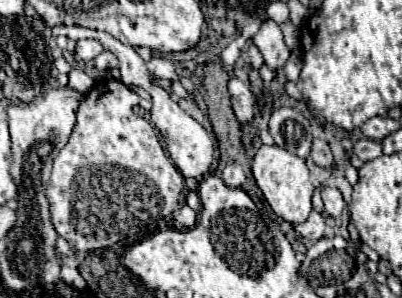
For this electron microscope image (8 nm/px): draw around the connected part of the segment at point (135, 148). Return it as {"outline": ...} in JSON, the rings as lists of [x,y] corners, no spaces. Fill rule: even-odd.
{"outline":[[[101,79],[101,81],[97,81],[91,87],[91,91],[87,93],[85,101],[81,103],[81,109],[77,109],[77,125],[75,125],[75,129],[73,129],[67,145],[59,151],[59,155],[53,161],[53,171],[51,171],[51,179],[49,179],[49,185],[47,185],[47,199],[49,199],[49,205],[51,205],[51,221],[53,221],[55,229],[57,229],[57,233],[63,239],[67,239],[77,251],[95,251],[95,249],[111,247],[119,239],[129,237],[129,235],[135,235],[139,229],[147,227],[149,223],[155,223],[155,221],[171,215],[177,209],[177,205],[179,205],[179,193],[181,193],[181,189],[185,185],[185,179],[179,173],[179,169],[173,165],[171,157],[161,149],[161,141],[159,141],[157,131],[151,125],[151,121],[147,121],[145,117],[135,115],[133,107],[137,107],[139,101],[141,101],[141,97],[135,91],[131,91],[127,85],[123,85],[121,81],[117,81],[117,79]]]}

